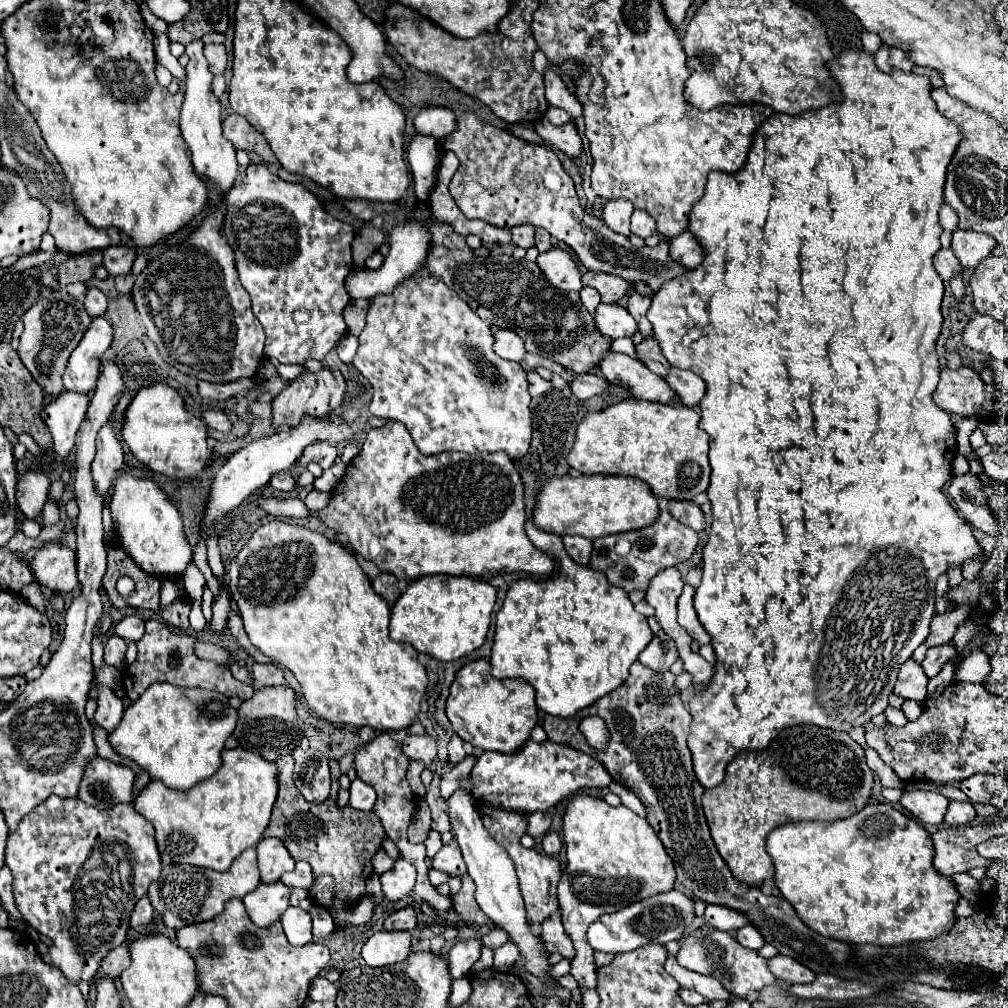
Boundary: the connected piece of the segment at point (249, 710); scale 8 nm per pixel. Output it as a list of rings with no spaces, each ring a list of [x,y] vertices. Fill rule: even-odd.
[[[272,686],[272,688],[256,690],[254,696],[240,706],[238,716],[240,718],[234,736],[238,738],[240,746],[260,754],[270,762],[274,762],[284,754],[292,754],[292,750],[298,746],[298,732],[300,732],[300,742],[304,738],[304,722],[300,720],[298,724],[294,690],[288,686]]]

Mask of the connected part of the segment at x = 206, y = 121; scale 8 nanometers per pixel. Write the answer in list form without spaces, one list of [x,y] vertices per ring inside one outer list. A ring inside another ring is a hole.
[[[194,40],[186,46],[186,54],[190,56],[190,62],[186,66],[186,96],[184,96],[184,108],[180,116],[180,130],[182,138],[186,140],[190,148],[190,158],[194,164],[194,170],[198,176],[212,180],[216,188],[220,190],[222,198],[232,190],[238,174],[238,162],[236,162],[236,150],[228,140],[222,136],[222,118],[220,118],[220,102],[216,96],[212,96],[210,84],[212,74],[208,72],[208,62],[202,54],[204,44],[200,40]]]

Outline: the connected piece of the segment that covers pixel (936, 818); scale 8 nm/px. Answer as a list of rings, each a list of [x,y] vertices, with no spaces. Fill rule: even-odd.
[[[910,790],[904,792],[900,804],[922,824],[942,824],[950,800],[938,792]]]

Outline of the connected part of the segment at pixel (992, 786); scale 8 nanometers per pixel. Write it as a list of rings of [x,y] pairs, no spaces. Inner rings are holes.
[[[974,774],[968,780],[960,782],[960,790],[972,800],[980,804],[988,804],[998,792],[998,778],[992,774]]]

